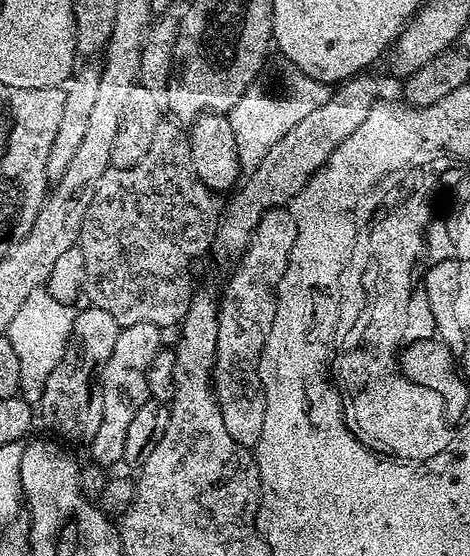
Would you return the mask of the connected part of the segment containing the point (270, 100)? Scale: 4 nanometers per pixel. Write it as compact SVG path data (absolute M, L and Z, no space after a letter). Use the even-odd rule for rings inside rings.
M292 74L292 79L288 81L287 88L283 95L270 95L267 91L262 91L259 85L252 85L250 89L233 105L229 113L233 134L237 140L237 157L239 158L240 168L244 172L251 172L261 165L261 157L297 125L297 121L302 121L308 113L313 113L313 109L325 105L329 101L333 90L332 84L313 81L313 77L308 75Z

